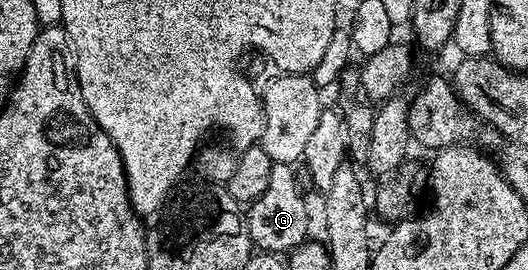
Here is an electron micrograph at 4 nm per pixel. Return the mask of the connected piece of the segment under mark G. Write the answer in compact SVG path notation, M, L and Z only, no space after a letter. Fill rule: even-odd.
M274 163L271 181L267 181L267 189L263 189L263 193L253 203L248 204L244 212L243 218L245 227L249 230L249 240L258 252L288 253L310 238L309 207L305 204L301 183L293 171L296 171L294 164Z

